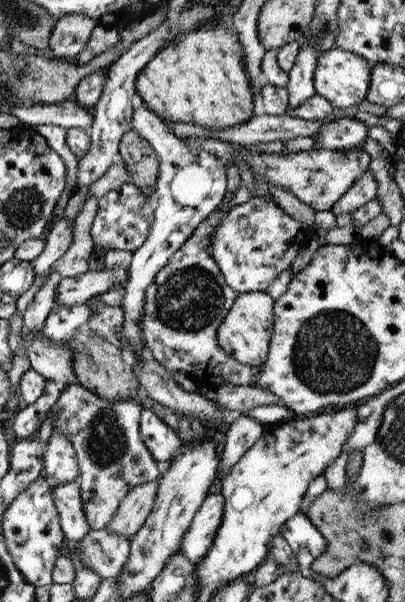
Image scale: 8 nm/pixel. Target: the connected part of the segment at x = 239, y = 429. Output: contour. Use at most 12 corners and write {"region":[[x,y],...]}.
{"region":[[240,417],[226,433],[218,470],[228,472],[265,425]]}

